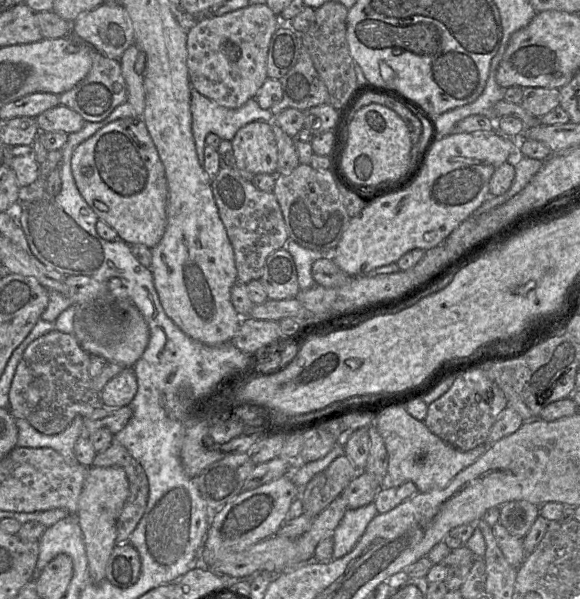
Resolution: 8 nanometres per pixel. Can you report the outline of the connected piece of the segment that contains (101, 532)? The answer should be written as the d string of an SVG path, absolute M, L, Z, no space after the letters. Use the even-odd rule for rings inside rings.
M88 467L75 515L83 533L89 577L94 583L106 578L107 563L116 546L117 520L124 508L128 495L129 483L122 468Z

